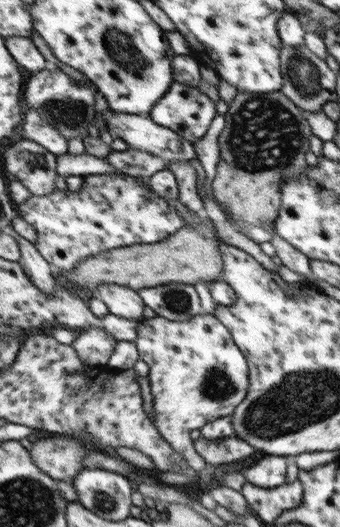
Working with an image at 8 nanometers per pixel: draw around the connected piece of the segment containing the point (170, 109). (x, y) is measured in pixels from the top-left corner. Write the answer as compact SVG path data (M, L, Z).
M173 82L154 104L149 116L155 124L169 128L194 143L207 133L217 116L215 105L197 87Z

